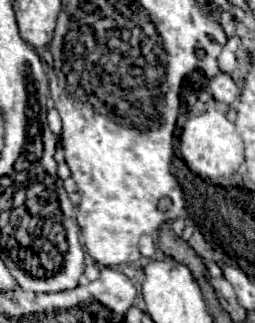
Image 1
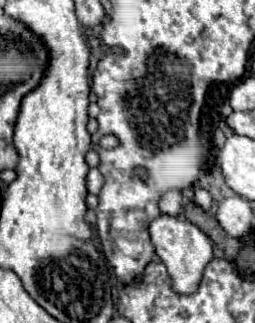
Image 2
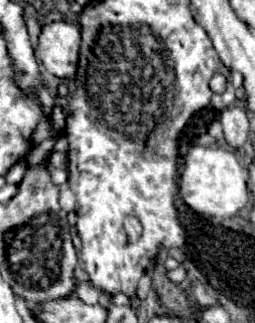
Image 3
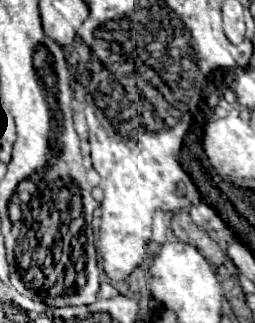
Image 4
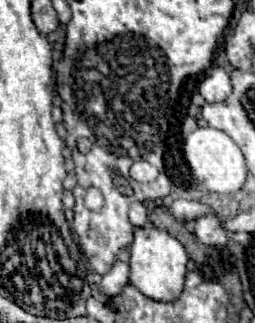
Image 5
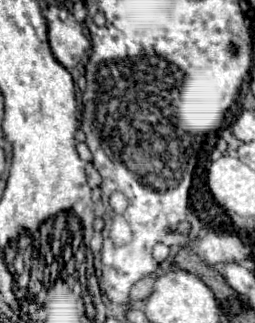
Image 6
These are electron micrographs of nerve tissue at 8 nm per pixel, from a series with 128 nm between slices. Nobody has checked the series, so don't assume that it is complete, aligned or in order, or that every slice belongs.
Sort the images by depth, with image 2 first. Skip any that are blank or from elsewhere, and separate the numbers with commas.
2, 5, 6, 4, 1, 3

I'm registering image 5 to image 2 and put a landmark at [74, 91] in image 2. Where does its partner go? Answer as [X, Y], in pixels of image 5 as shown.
[42, 97]

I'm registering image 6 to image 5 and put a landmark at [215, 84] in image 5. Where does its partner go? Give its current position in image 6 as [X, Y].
[242, 123]

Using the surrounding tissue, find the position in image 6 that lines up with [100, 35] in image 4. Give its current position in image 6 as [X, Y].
[101, 64]

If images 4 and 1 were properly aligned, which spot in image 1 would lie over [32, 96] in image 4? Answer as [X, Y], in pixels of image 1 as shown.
[14, 98]

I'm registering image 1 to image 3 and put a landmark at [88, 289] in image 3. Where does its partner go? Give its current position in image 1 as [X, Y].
[80, 252]

